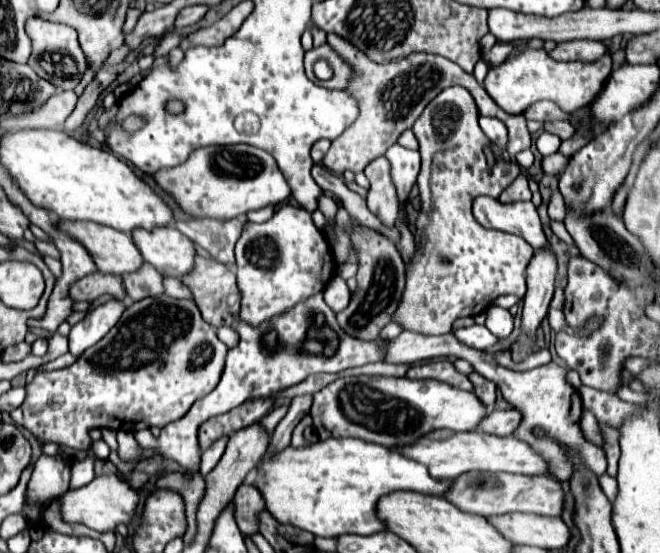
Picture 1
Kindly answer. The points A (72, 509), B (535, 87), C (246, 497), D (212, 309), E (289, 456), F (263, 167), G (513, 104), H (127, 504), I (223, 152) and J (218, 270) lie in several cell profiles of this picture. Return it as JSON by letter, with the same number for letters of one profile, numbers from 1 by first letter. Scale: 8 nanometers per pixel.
{"A":1,"B":2,"C":3,"D":4,"E":5,"F":6,"G":2,"H":1,"I":6,"J":4}

